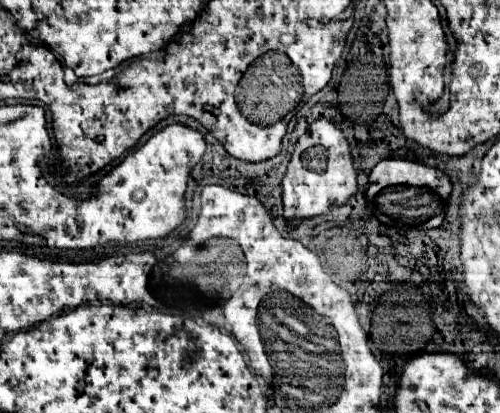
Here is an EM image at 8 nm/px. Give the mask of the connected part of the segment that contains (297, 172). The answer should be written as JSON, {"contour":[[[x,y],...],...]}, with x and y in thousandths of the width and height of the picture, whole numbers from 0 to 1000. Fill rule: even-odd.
{"contour":[[[636,288],[596,337],[576,414],[564,433],[564,482],[572,530],[620,530],[652,521],[664,496],[692,496],[716,462],[716,419],[704,400],[700,351],[688,322],[656,288]],[[632,375],[632,400],[628,400]]]}

